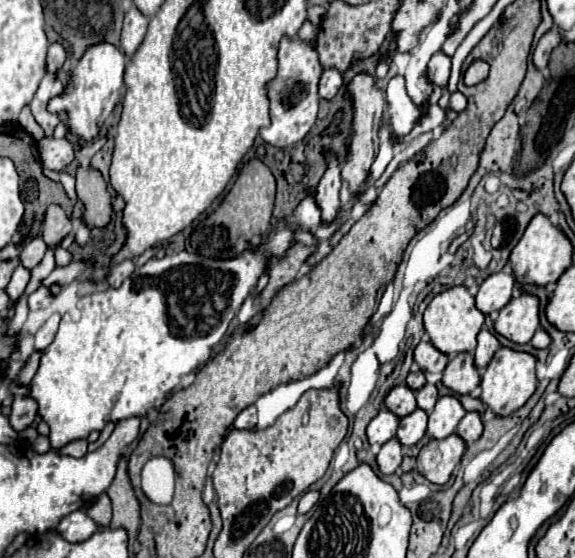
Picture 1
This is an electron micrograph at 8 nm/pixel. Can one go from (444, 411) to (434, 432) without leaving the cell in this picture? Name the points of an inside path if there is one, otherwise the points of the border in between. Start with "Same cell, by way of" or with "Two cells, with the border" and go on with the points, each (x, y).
Same cell, by way of (440, 422)

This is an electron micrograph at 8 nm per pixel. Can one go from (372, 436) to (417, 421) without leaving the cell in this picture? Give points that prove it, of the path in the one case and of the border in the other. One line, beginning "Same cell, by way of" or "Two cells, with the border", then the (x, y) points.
Two cells, with the border (395, 438), (395, 435), (397, 434), (397, 429), (399, 428), (400, 420)

